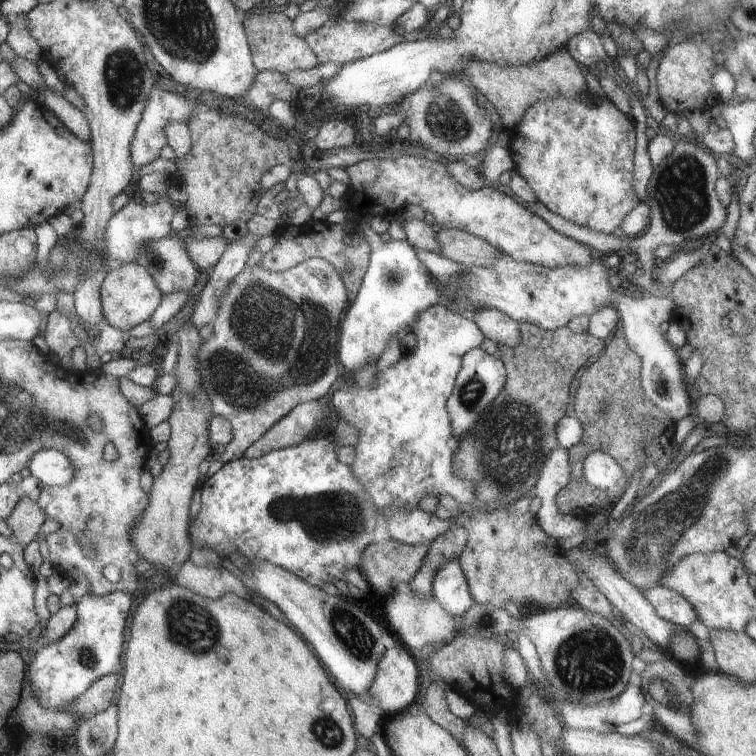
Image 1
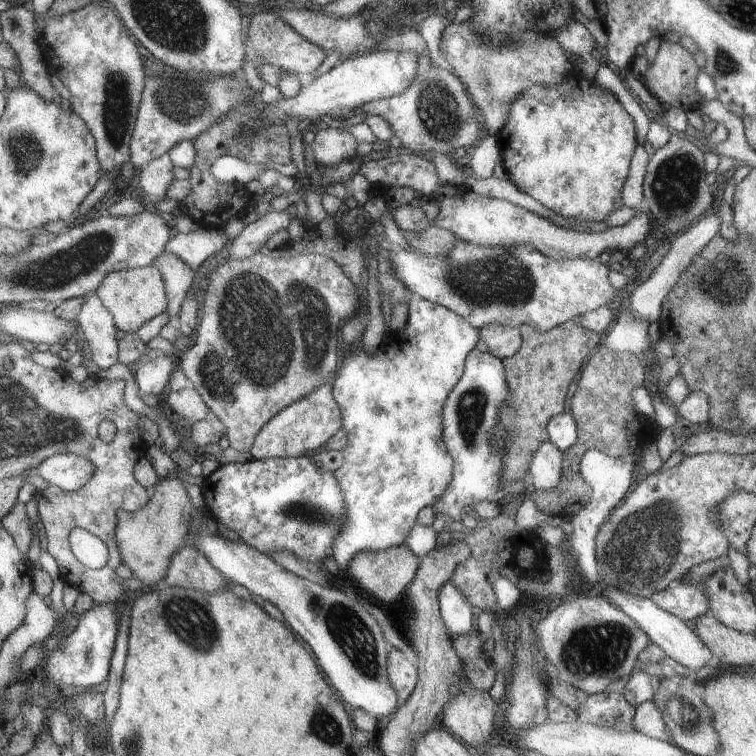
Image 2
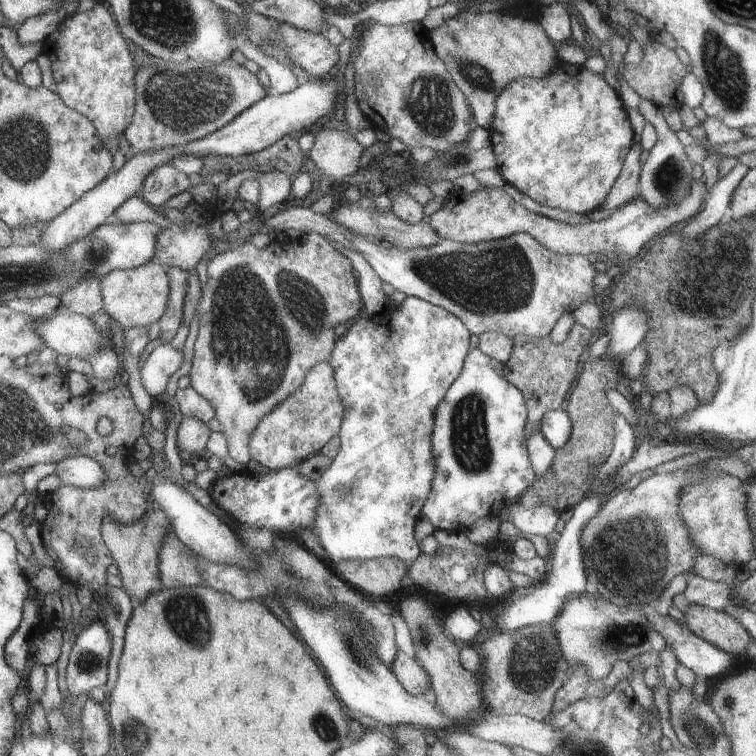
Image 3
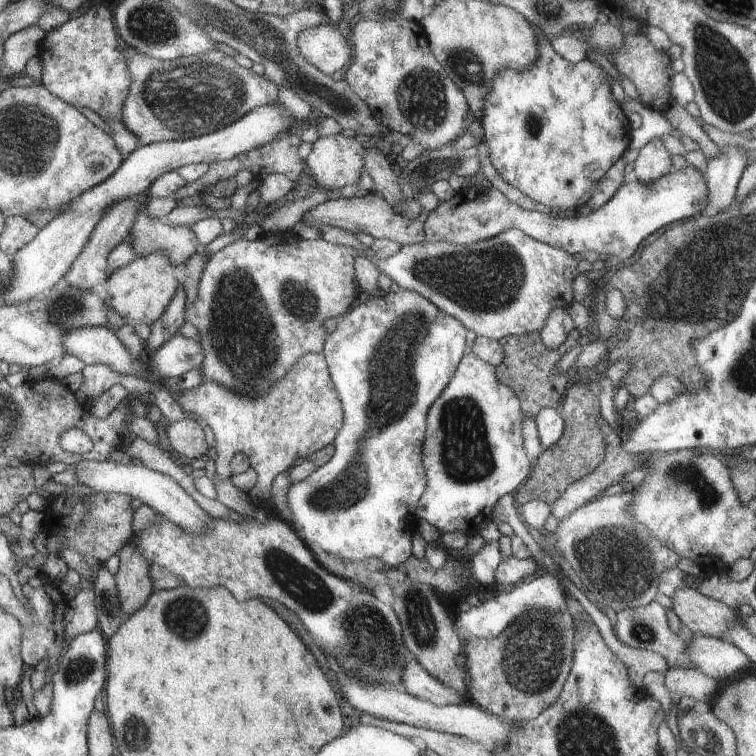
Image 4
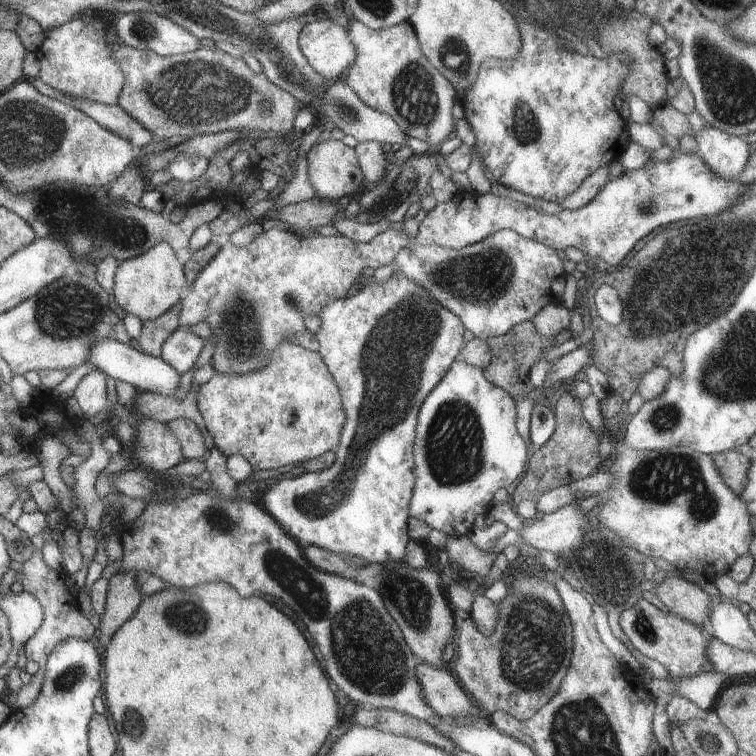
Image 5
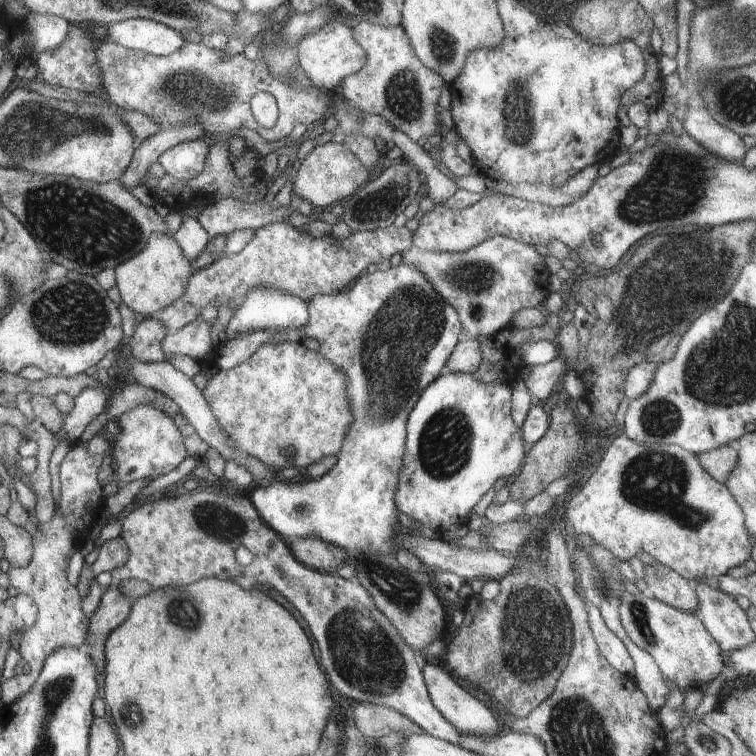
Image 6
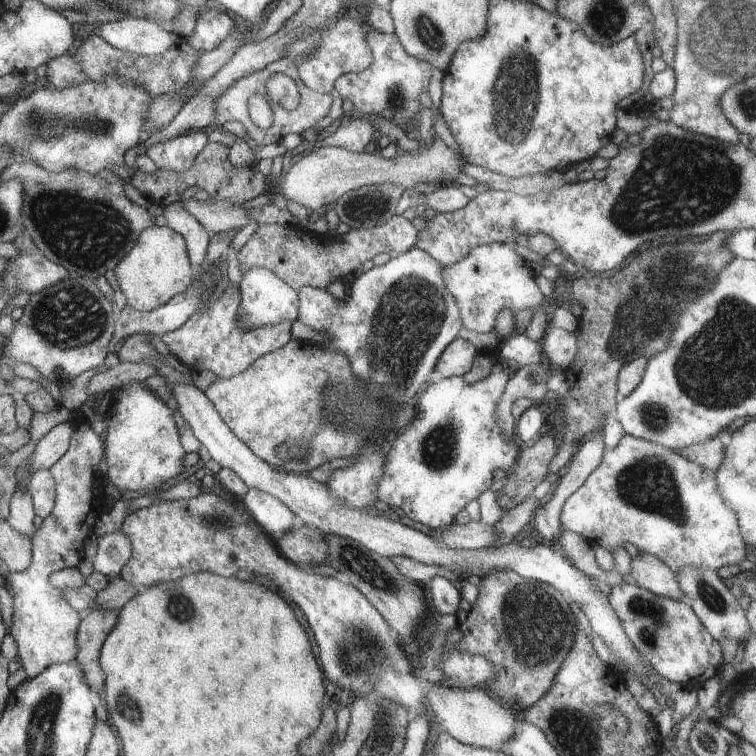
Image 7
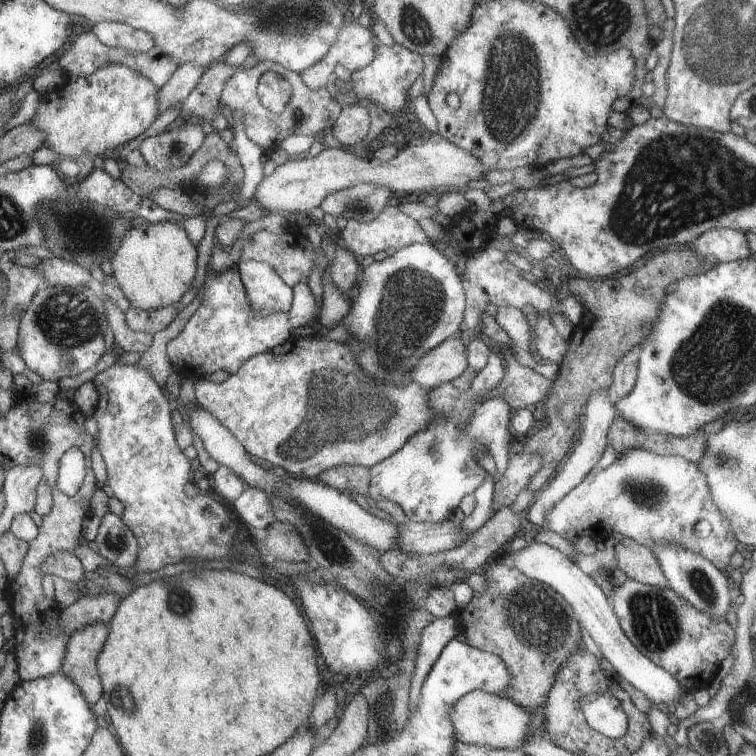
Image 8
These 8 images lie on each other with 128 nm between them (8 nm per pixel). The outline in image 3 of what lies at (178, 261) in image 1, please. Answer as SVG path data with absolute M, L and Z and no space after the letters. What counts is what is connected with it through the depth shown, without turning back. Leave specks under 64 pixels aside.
M176 266L169 267L170 294L168 308L160 318L160 337L162 340L171 341L178 332L183 316L184 294L186 294L186 280L188 272Z

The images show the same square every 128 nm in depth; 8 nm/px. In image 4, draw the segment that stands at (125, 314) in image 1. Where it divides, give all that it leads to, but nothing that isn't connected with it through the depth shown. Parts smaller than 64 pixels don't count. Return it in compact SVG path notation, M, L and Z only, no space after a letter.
M155 251L138 257L129 265L116 270L108 276L109 286L106 303L121 317L128 318L130 324L157 322L168 309L181 286L181 269L174 266L164 251Z

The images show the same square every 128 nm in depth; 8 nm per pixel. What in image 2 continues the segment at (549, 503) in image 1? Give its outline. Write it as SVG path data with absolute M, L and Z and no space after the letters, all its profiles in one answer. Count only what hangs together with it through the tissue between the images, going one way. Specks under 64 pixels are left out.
M551 441L538 446L532 454L528 476L532 477L533 490L551 490L562 480L562 462L564 453Z

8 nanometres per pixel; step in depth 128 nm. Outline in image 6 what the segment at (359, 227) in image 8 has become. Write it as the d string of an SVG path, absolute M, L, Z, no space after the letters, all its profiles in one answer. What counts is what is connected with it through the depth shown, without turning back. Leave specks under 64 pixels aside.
M271 223L269 226L257 229L255 231L255 236L252 238L252 241L249 244L244 246L243 250L240 250L238 254L234 254L228 257L222 256L220 259L216 260L213 264L210 264L208 267L204 267L198 270L192 277L190 278L188 289L185 291L185 294L178 298L178 301L172 302L166 309L163 309L158 314L155 314L154 317L165 327L165 330L169 332L170 335L175 334L177 331L180 331L182 326L193 322L196 318L200 316L200 310L208 305L215 305L217 308L225 303L229 303L228 301L231 300L235 304L234 311L242 305L244 302L247 291L251 287L272 287L273 289L278 289L279 291L283 291L284 293L290 293L299 297L301 300L304 300L307 304L313 298L314 294L316 293L340 293L342 288L346 288L350 282L354 282L370 264L378 264L381 263L383 260L389 260L392 255L394 254L402 254L405 251L411 250L413 248L413 232L410 231L406 226L402 228L396 228L396 226L391 225L390 227L384 229L375 229L372 231L357 231L352 232L351 236L348 236L347 239L337 239L336 237L332 237L330 235L322 236L322 238L314 238L309 236L305 229L296 229L290 226L287 223Z

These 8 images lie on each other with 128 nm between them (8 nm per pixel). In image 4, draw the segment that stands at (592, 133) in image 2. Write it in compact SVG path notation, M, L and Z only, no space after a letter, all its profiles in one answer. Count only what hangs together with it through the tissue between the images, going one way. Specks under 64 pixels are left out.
M540 36L538 38L538 59L533 63L530 69L508 69L503 67L497 71L491 82L491 88L485 95L485 104L482 108L482 117L478 120L482 124L484 129L484 137L481 142L488 146L489 152L486 154L492 161L492 165L500 174L500 177L504 179L509 185L517 188L522 194L528 196L533 201L543 204L548 207L548 210L558 208L564 210L567 214L576 213L580 208L586 205L586 202L590 199L592 190L595 185L604 177L604 174L612 167L612 164L616 163L616 160L624 154L624 150L628 148L628 142L630 142L630 136L628 136L628 118L624 116L624 112L620 110L620 106L616 104L616 100L612 98L612 92L610 92L610 84L608 84L608 74L604 72L604 69L599 65L592 64L592 61L585 59L578 63L572 63L565 60L557 54L551 46L550 37Z

